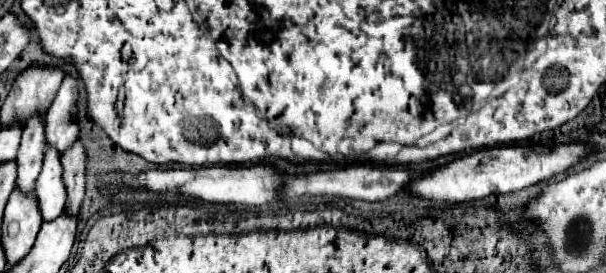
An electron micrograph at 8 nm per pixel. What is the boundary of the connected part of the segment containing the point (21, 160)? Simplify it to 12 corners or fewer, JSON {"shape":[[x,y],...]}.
{"shape":[[44,114],[22,134],[16,188],[34,192],[44,160]]}

